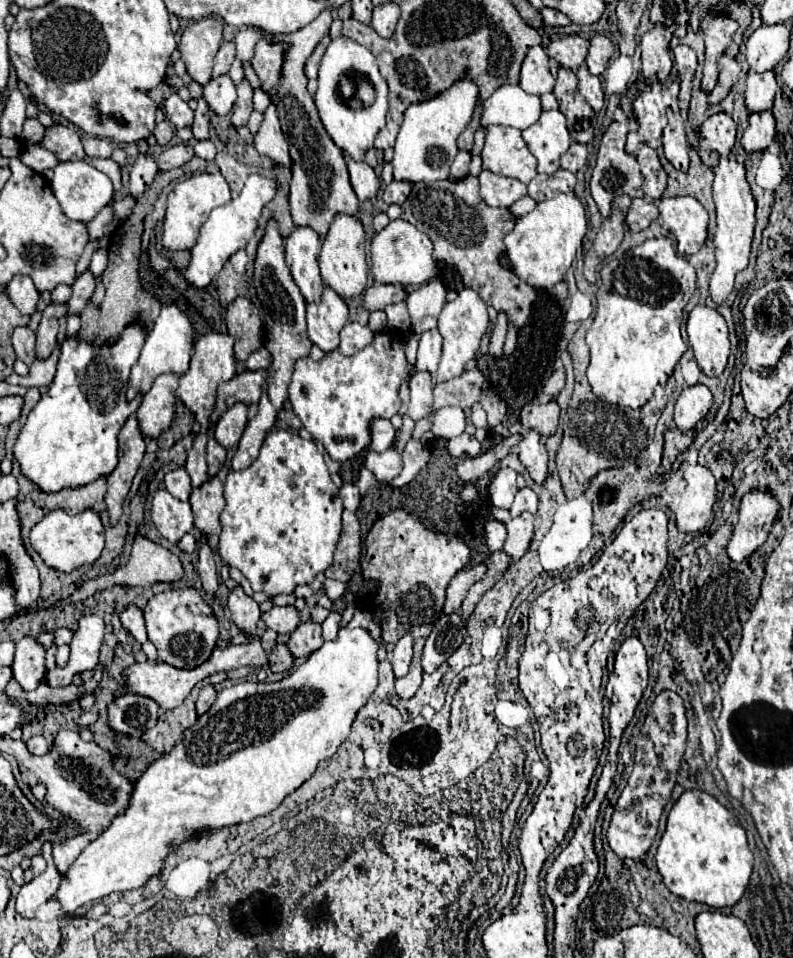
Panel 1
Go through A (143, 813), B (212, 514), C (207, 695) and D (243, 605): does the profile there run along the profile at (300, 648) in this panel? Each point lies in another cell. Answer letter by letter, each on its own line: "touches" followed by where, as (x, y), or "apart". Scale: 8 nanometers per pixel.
A: touches (315, 650)
B: apart
C: apart
D: apart

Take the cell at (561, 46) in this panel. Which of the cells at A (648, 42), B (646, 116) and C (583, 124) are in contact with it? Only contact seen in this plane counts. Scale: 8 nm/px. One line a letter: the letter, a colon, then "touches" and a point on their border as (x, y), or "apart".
A: apart
B: apart
C: touches (568, 69)

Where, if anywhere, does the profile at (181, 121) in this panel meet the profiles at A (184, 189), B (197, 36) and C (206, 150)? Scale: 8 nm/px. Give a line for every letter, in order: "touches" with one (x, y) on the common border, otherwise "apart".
A: apart
B: apart
C: apart

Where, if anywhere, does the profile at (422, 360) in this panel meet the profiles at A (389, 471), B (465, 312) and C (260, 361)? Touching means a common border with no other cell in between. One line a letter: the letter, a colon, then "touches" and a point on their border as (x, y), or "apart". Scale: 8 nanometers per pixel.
A: apart
B: touches (440, 352)
C: apart

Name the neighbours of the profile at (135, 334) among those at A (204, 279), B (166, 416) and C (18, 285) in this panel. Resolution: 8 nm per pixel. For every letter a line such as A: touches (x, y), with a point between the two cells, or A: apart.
A: apart
B: touches (139, 405)
C: apart

